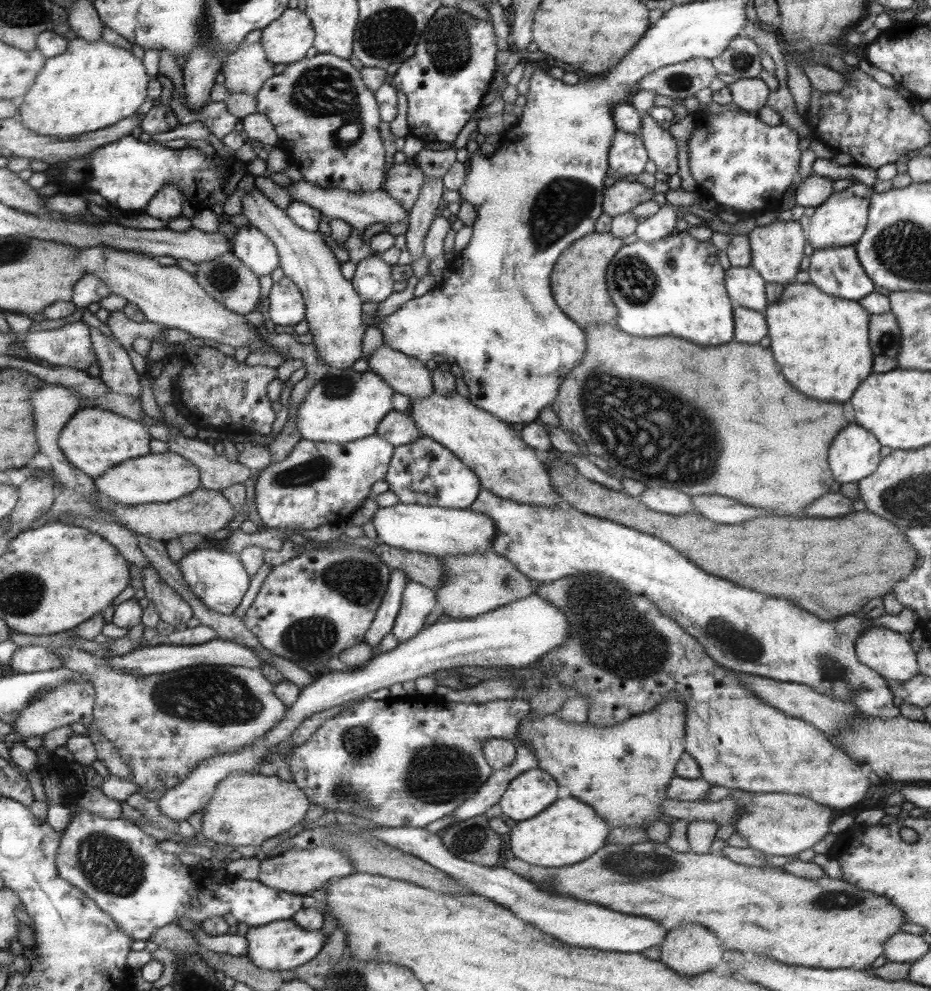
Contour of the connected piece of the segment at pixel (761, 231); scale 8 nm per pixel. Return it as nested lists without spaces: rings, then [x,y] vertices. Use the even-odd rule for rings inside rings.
[[[775,221],[768,225],[756,226],[750,232],[751,266],[757,269],[771,283],[792,282],[800,272],[800,262],[804,258],[807,234],[800,226],[800,221]]]

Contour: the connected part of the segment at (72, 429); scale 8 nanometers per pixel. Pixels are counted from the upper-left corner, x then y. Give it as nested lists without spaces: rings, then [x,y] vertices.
[[[86,407],[76,411],[60,432],[57,443],[66,458],[76,468],[92,478],[98,478],[112,467],[128,459],[150,453],[150,433],[140,421],[130,420],[100,407]]]

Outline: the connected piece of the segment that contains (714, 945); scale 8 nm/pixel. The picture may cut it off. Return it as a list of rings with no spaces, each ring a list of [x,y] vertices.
[[[696,923],[669,929],[669,936],[660,950],[660,961],[678,975],[700,975],[712,971],[724,960],[726,952],[717,933]]]

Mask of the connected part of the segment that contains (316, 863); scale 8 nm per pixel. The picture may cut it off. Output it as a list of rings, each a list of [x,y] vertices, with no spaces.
[[[326,844],[321,847],[310,847],[310,849],[290,850],[274,857],[268,856],[260,864],[258,880],[272,888],[303,895],[319,890],[322,884],[330,880],[338,880],[354,873],[356,873],[356,866],[352,865],[340,850]]]

